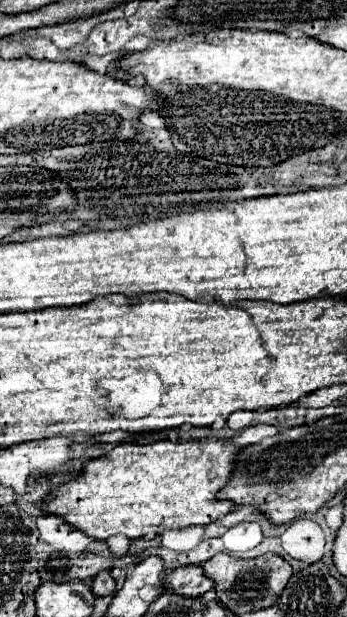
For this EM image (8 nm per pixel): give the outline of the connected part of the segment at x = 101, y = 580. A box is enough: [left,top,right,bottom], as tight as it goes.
[92,570,116,596]

